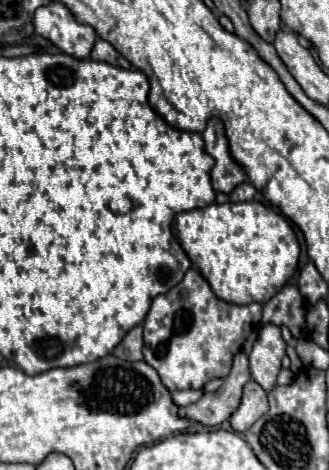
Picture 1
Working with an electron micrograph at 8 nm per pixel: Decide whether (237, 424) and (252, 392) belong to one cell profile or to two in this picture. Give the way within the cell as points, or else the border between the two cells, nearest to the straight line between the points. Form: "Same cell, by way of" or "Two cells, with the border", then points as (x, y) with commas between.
Same cell, by way of (247, 408)

